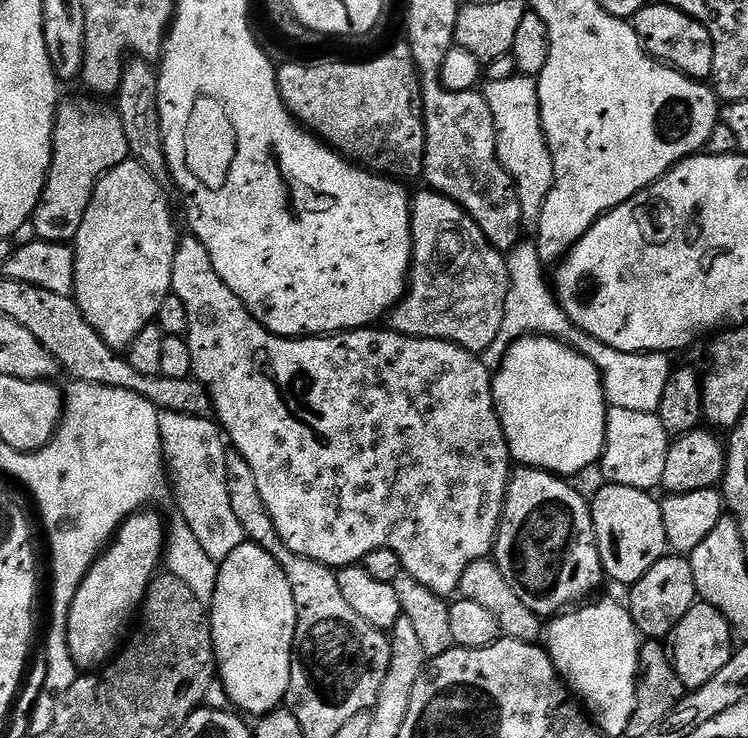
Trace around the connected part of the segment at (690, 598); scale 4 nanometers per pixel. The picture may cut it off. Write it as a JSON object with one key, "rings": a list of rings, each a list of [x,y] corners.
{"rings":[[[665,554],[650,566],[650,570],[646,570],[638,583],[631,585],[629,592],[632,593],[626,599],[626,607],[641,637],[667,637],[698,600],[691,559],[680,554]]]}

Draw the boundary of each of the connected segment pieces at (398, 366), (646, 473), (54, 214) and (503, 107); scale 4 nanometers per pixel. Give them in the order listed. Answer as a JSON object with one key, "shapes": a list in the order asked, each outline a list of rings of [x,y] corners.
{"shapes":[[[[191,234],[185,236],[185,240],[183,237],[176,246],[171,295],[182,298],[182,306],[186,306],[186,339],[192,355],[192,371],[212,398],[214,416],[227,443],[238,454],[242,454],[250,470],[254,470],[258,494],[262,494],[262,502],[266,502],[266,510],[278,530],[278,538],[282,538],[282,542],[286,542],[294,554],[310,558],[333,570],[359,565],[364,556],[370,554],[370,550],[389,548],[398,554],[405,572],[418,578],[426,590],[434,590],[434,594],[445,598],[455,597],[460,591],[466,566],[470,566],[470,562],[487,560],[493,555],[504,514],[504,500],[508,497],[508,482],[514,471],[514,461],[508,455],[508,443],[492,397],[493,373],[483,359],[477,353],[467,352],[445,340],[419,340],[391,330],[379,332],[376,326],[323,338],[275,336],[248,313],[248,307],[240,301],[238,294],[234,294],[234,290],[230,290],[230,286],[218,278],[214,262],[210,262],[210,254],[200,239]]],[[[609,407],[606,442],[604,453],[600,455],[598,461],[598,469],[600,468],[607,483],[652,492],[662,485],[662,473],[666,471],[669,443],[669,434],[662,426],[657,413]]],[[[88,98],[92,100],[68,100],[59,105],[56,110],[56,123],[52,130],[52,165],[48,171],[48,177],[44,183],[44,192],[40,195],[40,201],[36,207],[36,211],[33,212],[30,221],[30,228],[33,228],[35,235],[39,239],[46,242],[54,242],[55,244],[66,244],[75,241],[78,230],[82,226],[82,218],[86,218],[86,206],[90,206],[90,198],[94,194],[96,189],[96,183],[100,181],[101,176],[105,176],[114,166],[118,166],[124,160],[129,159],[130,153],[128,150],[128,143],[126,142],[126,130],[122,130],[122,122],[120,121],[119,111],[107,108],[107,103],[101,102],[96,98]]],[[[517,74],[514,78],[506,78],[506,82],[488,80],[482,88],[490,114],[494,114],[496,153],[500,165],[512,176],[522,210],[522,228],[528,234],[535,233],[542,218],[542,206],[546,206],[546,198],[554,186],[554,162],[540,121],[540,99],[536,86],[537,81],[533,77]]]]}

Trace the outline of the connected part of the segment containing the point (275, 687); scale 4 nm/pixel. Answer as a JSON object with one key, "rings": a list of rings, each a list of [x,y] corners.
{"rings":[[[251,542],[238,546],[230,558],[219,561],[219,566],[218,586],[210,605],[218,683],[226,690],[233,709],[263,718],[285,703],[290,686],[292,653],[296,646],[296,603],[292,587],[279,562]]]}

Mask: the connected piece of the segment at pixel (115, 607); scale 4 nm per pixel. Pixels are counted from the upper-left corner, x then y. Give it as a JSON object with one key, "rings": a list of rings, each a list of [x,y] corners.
{"rings":[[[141,510],[134,516],[129,516],[123,524],[120,525],[120,529],[116,532],[116,535],[112,537],[107,548],[104,549],[102,555],[93,564],[92,569],[86,574],[86,578],[80,584],[79,590],[74,594],[74,602],[70,606],[68,611],[68,645],[70,646],[70,654],[72,655],[72,661],[76,664],[77,669],[80,670],[96,670],[101,666],[109,663],[117,655],[118,649],[121,647],[122,641],[125,639],[126,633],[129,631],[128,623],[133,623],[134,617],[137,615],[138,609],[143,605],[145,596],[148,595],[148,585],[152,583],[154,577],[157,575],[158,569],[161,567],[162,561],[166,556],[166,520],[159,516],[158,513],[152,512],[156,510]]]}

